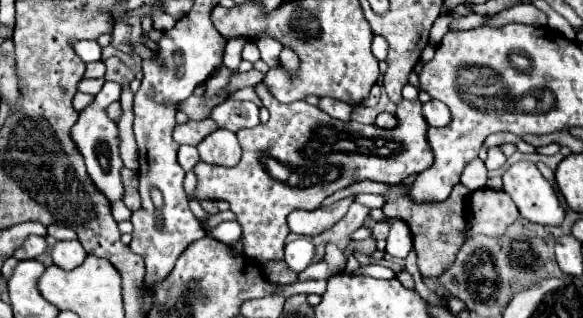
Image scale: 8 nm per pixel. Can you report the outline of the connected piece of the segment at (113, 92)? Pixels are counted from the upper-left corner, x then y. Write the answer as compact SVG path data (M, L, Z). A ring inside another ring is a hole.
M106 81L102 91L96 95L94 103L88 105L84 111L80 111L80 119L76 121L76 125L72 127L72 139L78 147L78 151L84 155L86 167L88 167L88 175L92 179L92 183L100 189L100 193L110 201L122 201L124 197L124 185L120 179L120 169L122 169L122 159L118 153L118 127L114 121L108 119L106 115L106 107L114 101L120 99L120 85Z

